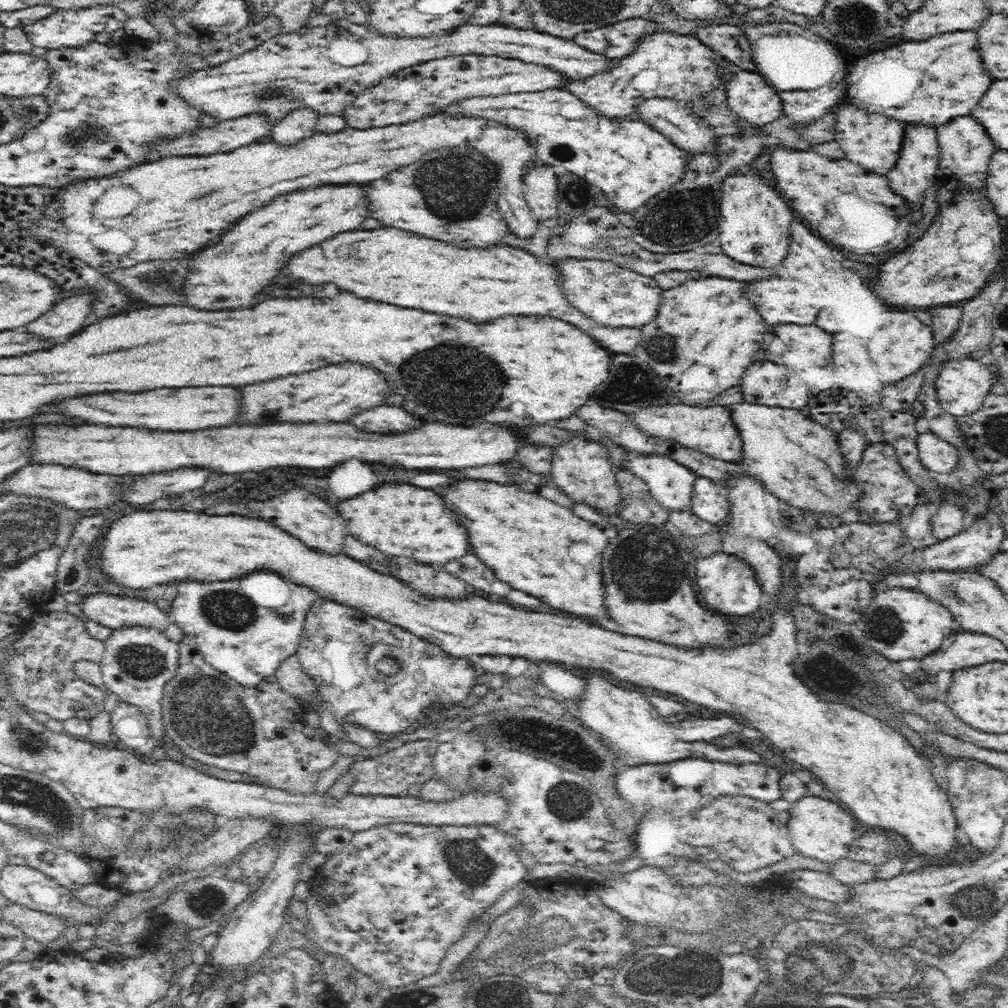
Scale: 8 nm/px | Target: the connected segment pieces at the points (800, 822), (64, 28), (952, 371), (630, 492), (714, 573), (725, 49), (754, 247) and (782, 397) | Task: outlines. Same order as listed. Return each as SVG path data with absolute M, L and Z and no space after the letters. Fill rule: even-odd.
M806 796L795 802L788 822L790 836L797 852L808 858L816 858L831 865L847 857L853 842L854 820L836 802L822 800L818 796Z
M104 3L93 4L88 8L72 7L59 9L48 16L25 24L22 29L34 47L51 49L74 46L98 37L107 37L109 33L122 28L127 14L120 8Z
M965 356L948 360L937 376L935 385L937 390L937 401L941 409L950 416L964 416L974 414L982 408L985 398L991 394L993 384L996 382L988 370L988 366L978 364L978 360L966 358Z
M615 468L615 479L621 490L622 504L620 512L630 522L662 523L666 522L669 511L660 508L649 495L645 480L632 469Z
M714 554L709 557L700 558L696 562L696 576L698 576L698 592L702 596L702 602L708 610L722 612L722 614L734 614L734 616L744 616L759 609L762 591L756 585L753 572L750 567L739 558L734 558L731 554Z
M700 24L694 30L704 44L715 48L737 70L756 73L756 65L752 60L751 48L747 36L737 25L726 24Z
M747 169L738 175L728 176L722 184L719 230L717 243L732 260L756 266L766 272L778 274L788 256L792 240L792 212L776 189L763 183L754 172Z
M756 362L744 372L742 378L744 398L748 402L756 404L768 404L768 406L782 406L782 408L799 409L804 406L804 400L808 400L808 392L804 392L804 382L796 378L788 368L774 364L774 362ZM794 392L796 396L788 396Z

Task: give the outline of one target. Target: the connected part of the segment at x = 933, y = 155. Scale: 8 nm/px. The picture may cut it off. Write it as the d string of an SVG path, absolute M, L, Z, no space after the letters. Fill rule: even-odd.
M908 126L906 130L906 142L904 142L904 152L900 156L900 160L896 162L892 172L888 172L888 184L890 190L894 190L898 196L904 198L906 208L914 210L922 198L926 188L930 186L936 177L936 170L939 169L939 146L936 140L936 132L934 128L920 128L920 126Z

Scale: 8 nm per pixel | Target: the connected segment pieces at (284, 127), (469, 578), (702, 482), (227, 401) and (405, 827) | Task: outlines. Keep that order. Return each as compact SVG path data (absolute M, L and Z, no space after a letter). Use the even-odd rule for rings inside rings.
M310 106L292 109L286 116L282 116L272 127L272 138L276 142L294 144L300 138L312 136L316 130L314 126L318 123L320 114Z
M464 554L452 562L440 564L440 570L446 570L452 576L462 578L470 586L490 592L490 594L506 594L508 592L508 584L496 580L494 574L488 568L484 568L484 564L480 564L480 560L476 560L476 556L472 556L472 554Z
M696 477L692 484L691 511L700 520L716 525L728 520L730 503L729 487L706 477Z
M152 388L144 392L94 392L88 396L96 404L96 412L88 416L88 422L108 426L132 426L150 430L196 430L210 426L224 426L232 422L236 414L236 400L232 388Z
M398 822L355 832L346 848L327 857L326 861L321 863L314 881L311 882L311 892L304 900L307 906L308 928L312 932L312 938L318 944L336 952L336 956L340 954L338 956L340 959L346 958L350 962L349 966L356 966L358 970L362 970L362 973L376 978L376 982L382 988L414 983L438 968L445 953L453 949L456 937L460 936L464 923L467 923L472 916L476 916L486 905L494 904L494 901L507 896L514 896L528 880L528 869L520 862L524 849L523 840L518 835L495 826L454 827Z

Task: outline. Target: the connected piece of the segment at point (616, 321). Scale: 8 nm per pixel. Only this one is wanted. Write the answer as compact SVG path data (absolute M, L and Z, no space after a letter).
M558 257L554 260L554 268L558 274L556 284L564 298L596 324L606 328L632 328L648 324L656 314L660 290L652 277L602 259Z

